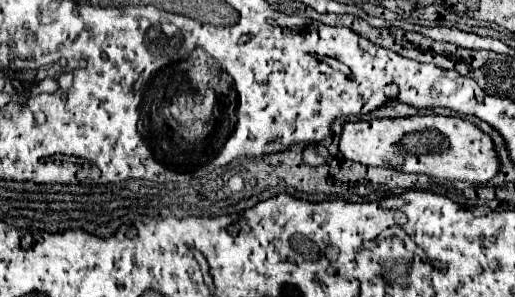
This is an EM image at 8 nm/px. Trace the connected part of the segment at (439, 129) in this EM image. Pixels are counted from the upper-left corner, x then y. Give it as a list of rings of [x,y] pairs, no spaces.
[[[411,116],[349,122],[343,128],[339,150],[349,160],[365,166],[415,172],[439,180],[487,184],[499,174],[499,156],[491,136],[469,120],[453,116]]]

